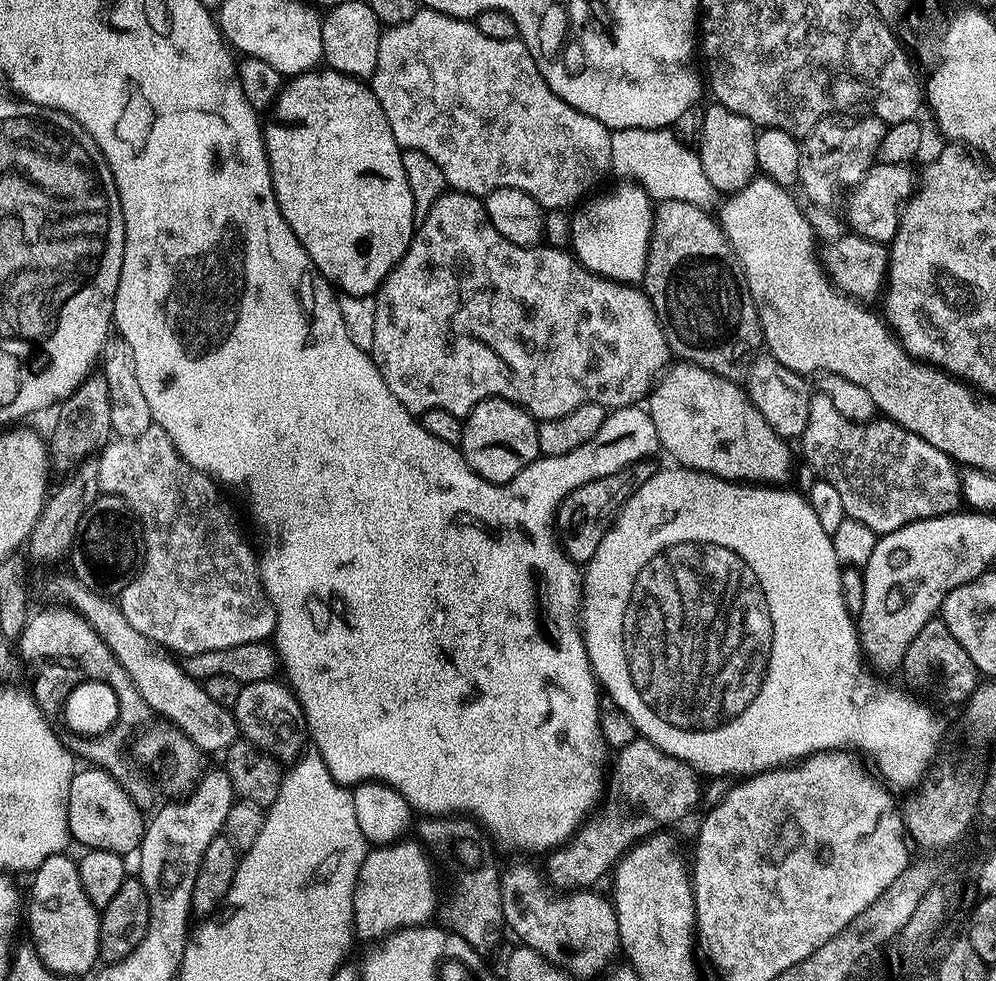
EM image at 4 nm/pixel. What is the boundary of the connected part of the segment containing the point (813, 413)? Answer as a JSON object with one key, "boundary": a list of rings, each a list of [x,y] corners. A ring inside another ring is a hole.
{"boundary":[[[816,394],[810,402],[810,418],[806,418],[802,443],[809,466],[836,491],[844,507],[843,515],[849,520],[857,520],[874,533],[893,532],[919,520],[961,511],[962,476],[956,461],[938,450],[938,446],[932,446],[918,434],[907,432],[890,419],[873,418],[867,422],[851,420],[838,412],[830,398]]]}

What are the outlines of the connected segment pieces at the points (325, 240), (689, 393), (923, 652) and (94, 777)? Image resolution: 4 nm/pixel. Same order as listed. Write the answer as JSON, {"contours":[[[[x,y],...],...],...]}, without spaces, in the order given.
{"contours":[[[[317,66],[311,71],[291,77],[281,87],[275,103],[270,108],[270,114],[276,120],[263,121],[262,135],[264,152],[268,156],[268,169],[272,172],[272,189],[282,218],[288,223],[290,230],[294,230],[298,242],[302,242],[306,254],[319,272],[327,278],[329,284],[335,286],[345,296],[373,295],[380,287],[380,283],[390,274],[392,267],[402,258],[402,254],[406,254],[412,241],[412,233],[416,231],[418,223],[414,194],[410,194],[410,182],[406,182],[406,170],[402,170],[402,149],[394,138],[394,130],[390,130],[390,122],[386,122],[386,114],[382,114],[378,98],[363,79],[347,76],[345,72],[335,72],[327,66]]],[[[687,362],[677,363],[675,366],[667,369],[666,375],[655,385],[654,391],[651,393],[650,411],[652,414],[652,421],[656,427],[656,433],[660,439],[660,448],[663,451],[668,451],[673,456],[677,465],[685,468],[693,468],[696,472],[706,472],[710,476],[716,476],[720,480],[730,480],[733,482],[743,482],[748,486],[784,486],[788,479],[792,476],[792,452],[788,449],[789,441],[785,437],[779,436],[775,430],[766,422],[766,418],[762,418],[762,414],[758,414],[758,410],[753,406],[752,401],[748,398],[748,393],[743,387],[740,388],[735,383],[735,379],[719,376],[710,370],[700,368],[696,364]]],[[[933,618],[926,622],[926,626],[922,626],[922,630],[918,630],[914,642],[910,642],[910,650],[906,650],[904,655],[903,672],[905,682],[913,688],[911,691],[917,697],[925,696],[924,700],[933,705],[963,705],[978,683],[978,673],[974,662],[970,662],[970,654],[962,650],[958,638],[950,634],[950,630],[940,618]]],[[[88,766],[77,771],[70,782],[68,799],[68,831],[71,839],[85,844],[85,849],[110,850],[121,854],[135,853],[140,847],[146,827],[146,816],[132,801],[132,796],[115,777],[103,768]]]]}

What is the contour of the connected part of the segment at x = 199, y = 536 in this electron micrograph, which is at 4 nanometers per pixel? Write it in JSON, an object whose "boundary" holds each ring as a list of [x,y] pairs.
{"boundary":[[[153,423],[137,436],[113,439],[99,453],[96,465],[98,466],[98,482],[100,483],[101,493],[125,500],[132,515],[136,517],[142,533],[142,559],[139,561],[138,571],[118,593],[120,613],[126,618],[126,622],[130,622],[130,626],[134,626],[134,630],[138,630],[138,634],[142,634],[153,645],[161,644],[162,647],[169,648],[169,650],[164,649],[169,653],[180,652],[179,655],[185,657],[202,654],[206,650],[222,650],[230,646],[242,646],[246,642],[264,642],[275,633],[276,612],[260,587],[258,564],[254,559],[254,548],[252,552],[251,546],[244,541],[244,536],[240,533],[240,528],[236,525],[236,520],[232,517],[227,502],[216,493],[216,488],[218,489],[217,481],[213,480],[207,472],[199,472],[197,468],[192,468],[187,464],[178,454],[174,442],[170,442],[166,430],[162,430]]]}

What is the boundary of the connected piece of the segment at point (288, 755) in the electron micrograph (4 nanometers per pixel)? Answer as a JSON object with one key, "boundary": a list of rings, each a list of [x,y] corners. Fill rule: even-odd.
{"boundary":[[[279,679],[263,680],[243,685],[234,709],[239,735],[260,752],[271,756],[284,766],[291,766],[300,759],[309,743],[308,723],[304,721],[304,711],[287,683]]]}

